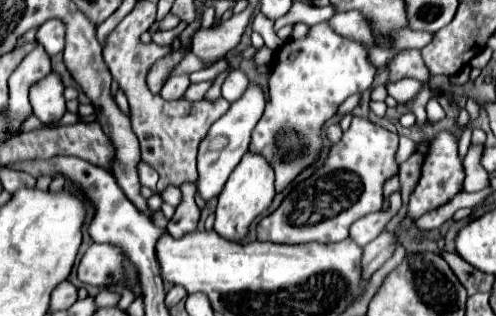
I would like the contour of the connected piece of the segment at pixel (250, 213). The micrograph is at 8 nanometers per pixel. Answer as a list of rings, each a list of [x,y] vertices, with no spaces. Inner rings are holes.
[[[246,152],[242,156],[242,162],[234,168],[230,178],[226,180],[222,194],[218,196],[214,230],[220,236],[224,236],[232,242],[242,240],[246,236],[248,226],[252,224],[252,220],[270,206],[274,194],[276,194],[276,190],[274,190],[274,170],[272,170],[272,166],[268,164],[268,160],[264,156]]]

